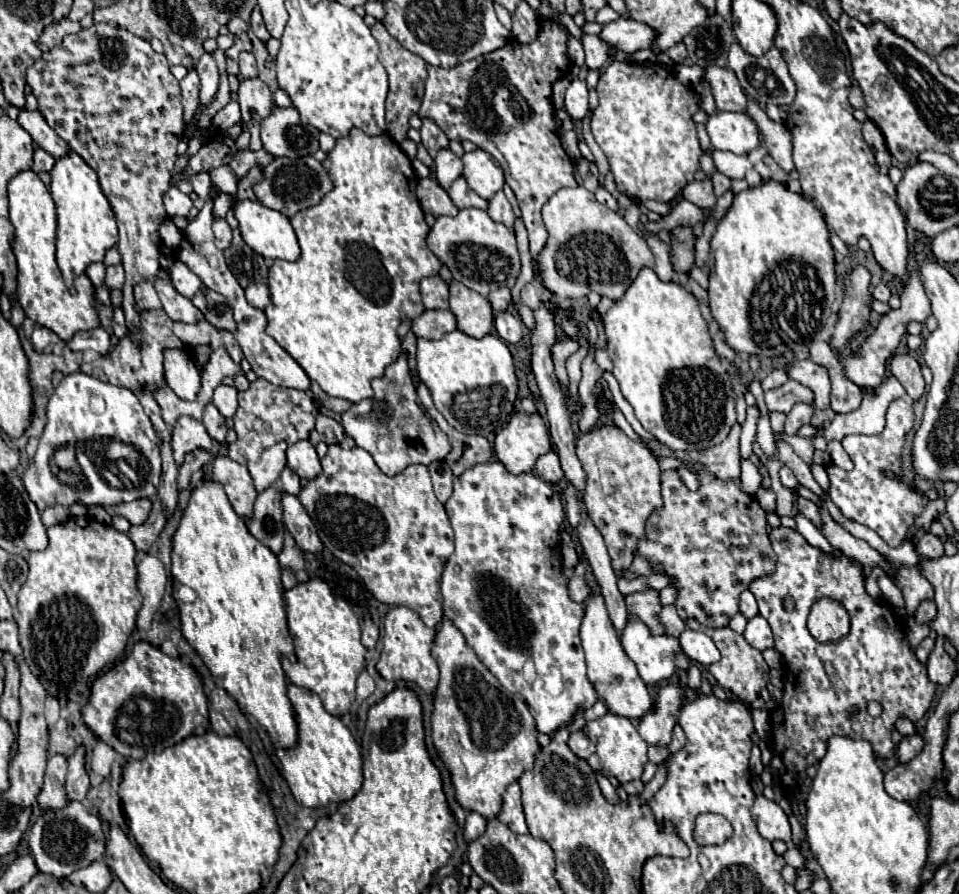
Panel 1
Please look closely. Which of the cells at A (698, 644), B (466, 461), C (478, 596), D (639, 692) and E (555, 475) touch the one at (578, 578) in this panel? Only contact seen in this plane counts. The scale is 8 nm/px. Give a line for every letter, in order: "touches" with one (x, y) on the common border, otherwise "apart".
A: apart
B: apart
C: touches (568, 593)
D: touches (586, 585)
E: apart

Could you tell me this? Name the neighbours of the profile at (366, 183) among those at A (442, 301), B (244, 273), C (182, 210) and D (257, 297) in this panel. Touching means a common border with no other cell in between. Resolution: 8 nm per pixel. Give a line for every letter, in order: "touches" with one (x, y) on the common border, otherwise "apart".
A: touches (420, 292)
B: touches (267, 273)
C: apart
D: touches (269, 295)

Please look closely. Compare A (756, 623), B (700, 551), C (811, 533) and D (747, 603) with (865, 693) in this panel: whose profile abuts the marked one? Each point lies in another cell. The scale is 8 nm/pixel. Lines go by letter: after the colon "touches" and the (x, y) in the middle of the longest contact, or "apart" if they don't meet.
A: touches (770, 628)
B: touches (774, 562)
C: touches (816, 546)
D: touches (756, 599)

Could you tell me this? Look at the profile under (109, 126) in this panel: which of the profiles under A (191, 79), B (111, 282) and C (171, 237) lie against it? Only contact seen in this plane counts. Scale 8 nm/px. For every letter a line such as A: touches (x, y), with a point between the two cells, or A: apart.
A: touches (182, 107)
B: touches (124, 274)
C: touches (158, 231)

